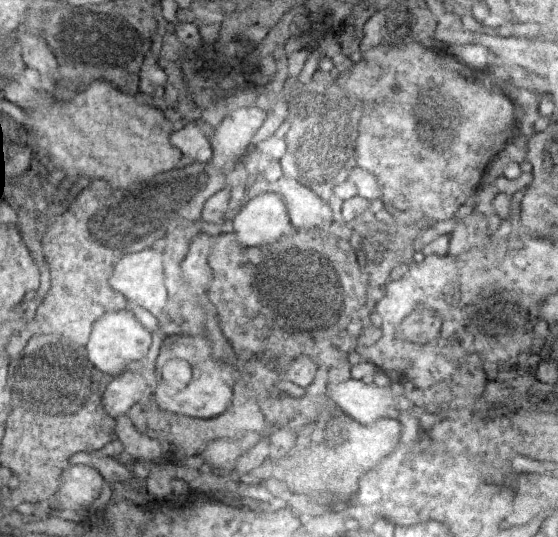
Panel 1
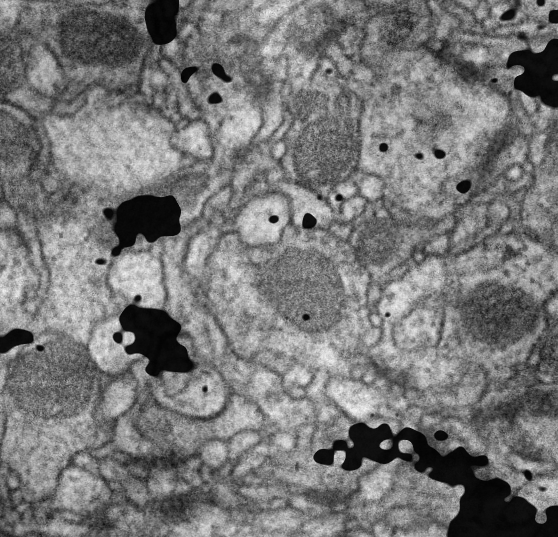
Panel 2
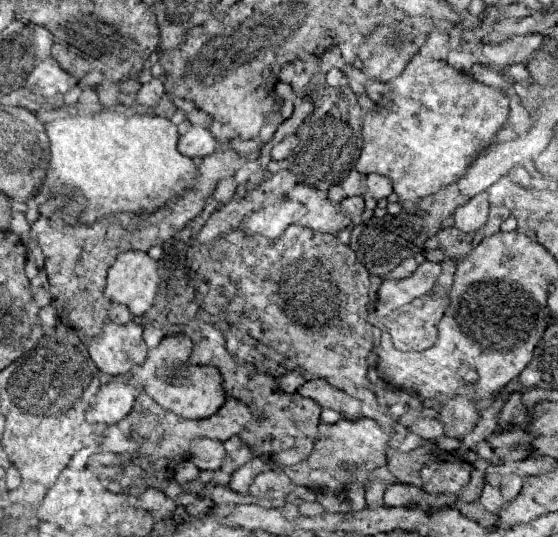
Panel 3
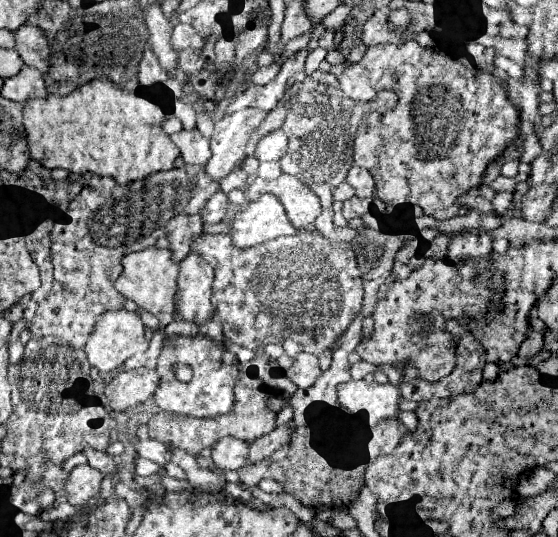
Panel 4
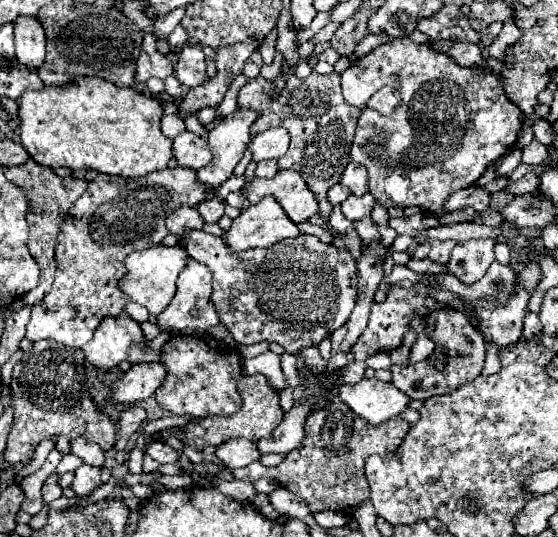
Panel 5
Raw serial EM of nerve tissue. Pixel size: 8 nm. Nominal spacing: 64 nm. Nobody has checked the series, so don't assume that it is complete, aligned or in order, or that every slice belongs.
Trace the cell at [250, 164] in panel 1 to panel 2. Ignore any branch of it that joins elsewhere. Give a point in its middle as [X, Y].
[262, 157]

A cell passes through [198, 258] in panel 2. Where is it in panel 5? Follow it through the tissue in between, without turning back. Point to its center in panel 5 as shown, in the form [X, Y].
[192, 307]

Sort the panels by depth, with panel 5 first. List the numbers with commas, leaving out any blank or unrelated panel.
5, 4, 1, 2, 3

